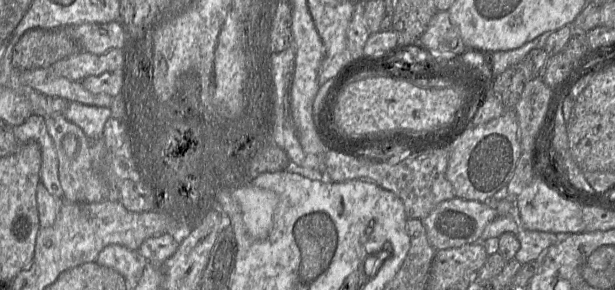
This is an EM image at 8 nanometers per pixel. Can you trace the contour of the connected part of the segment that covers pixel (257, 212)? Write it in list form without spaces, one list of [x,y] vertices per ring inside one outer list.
[[[249,186],[235,190],[235,195],[249,234],[258,240],[266,239],[273,227],[276,193]]]

